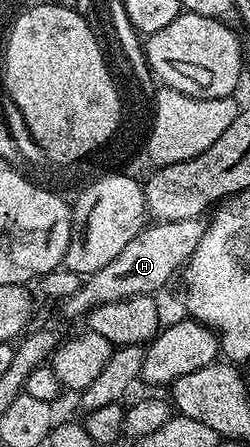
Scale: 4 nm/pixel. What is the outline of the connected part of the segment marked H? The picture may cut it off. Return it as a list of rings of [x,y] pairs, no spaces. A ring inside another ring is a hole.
[[[200,217],[185,221],[155,221],[144,226],[139,235],[133,237],[133,241],[129,241],[113,261],[109,261],[109,265],[105,265],[105,269],[97,269],[97,273],[84,278],[81,289],[71,295],[71,303],[67,303],[67,307],[71,307],[71,311],[86,313],[101,303],[159,293],[174,275],[176,278],[186,267],[197,245],[201,245],[207,225],[208,220]]]

